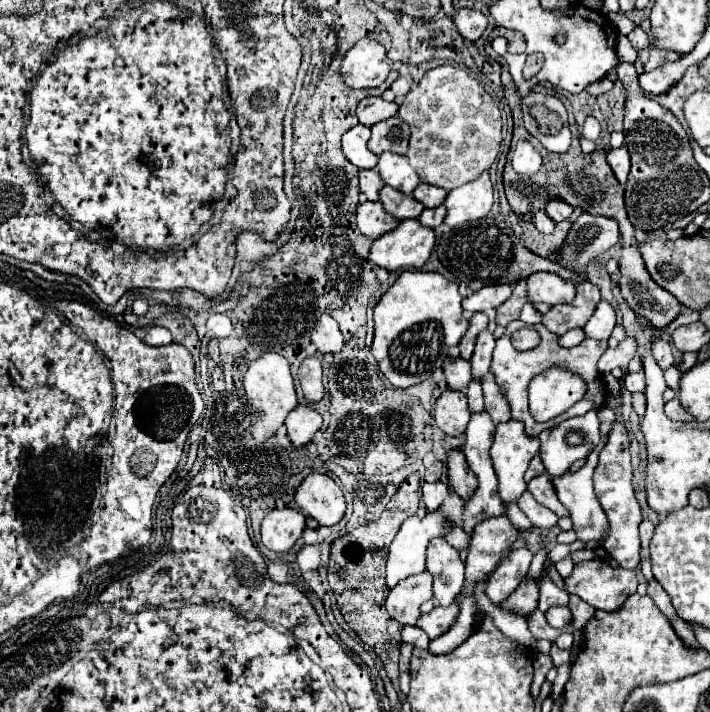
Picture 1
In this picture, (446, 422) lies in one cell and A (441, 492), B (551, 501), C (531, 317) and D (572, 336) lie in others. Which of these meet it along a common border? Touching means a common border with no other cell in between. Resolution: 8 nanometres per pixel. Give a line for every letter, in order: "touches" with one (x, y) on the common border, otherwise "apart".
A: apart
B: apart
C: apart
D: apart

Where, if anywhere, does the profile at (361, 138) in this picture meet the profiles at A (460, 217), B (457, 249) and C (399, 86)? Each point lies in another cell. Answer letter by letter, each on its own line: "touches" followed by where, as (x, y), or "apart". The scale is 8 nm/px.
A: apart
B: apart
C: apart

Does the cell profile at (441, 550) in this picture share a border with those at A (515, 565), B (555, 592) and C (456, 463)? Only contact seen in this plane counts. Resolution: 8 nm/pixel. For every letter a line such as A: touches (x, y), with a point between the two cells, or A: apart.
A: apart
B: apart
C: apart

